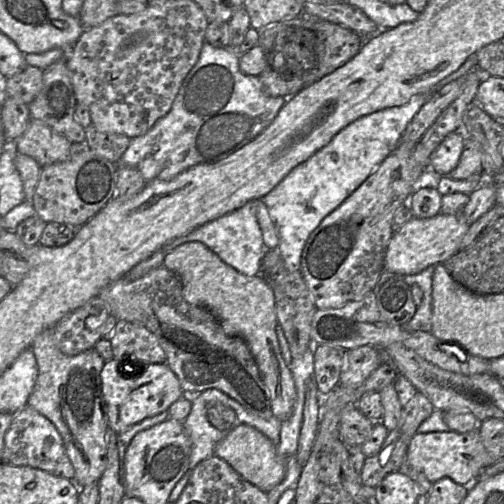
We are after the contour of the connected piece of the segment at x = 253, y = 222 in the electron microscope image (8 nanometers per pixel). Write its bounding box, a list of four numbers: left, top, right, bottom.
[160,200,271,277]

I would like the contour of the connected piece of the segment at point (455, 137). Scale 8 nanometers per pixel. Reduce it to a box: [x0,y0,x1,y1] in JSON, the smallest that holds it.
[429,131,464,176]

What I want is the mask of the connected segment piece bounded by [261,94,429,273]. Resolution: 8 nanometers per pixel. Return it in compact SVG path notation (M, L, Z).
M417 94L402 106L385 108L353 121L342 129L326 146L318 150L308 160L296 166L272 191L261 199L274 223L279 238L277 250L289 272L300 272L302 252L311 233L395 150L406 127L428 98L429 94Z

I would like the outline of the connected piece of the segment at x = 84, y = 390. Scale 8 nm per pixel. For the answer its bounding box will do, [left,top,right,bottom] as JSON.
[27,328,107,488]

